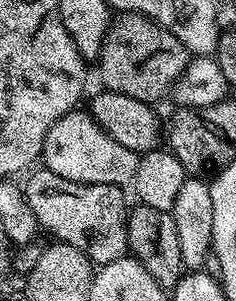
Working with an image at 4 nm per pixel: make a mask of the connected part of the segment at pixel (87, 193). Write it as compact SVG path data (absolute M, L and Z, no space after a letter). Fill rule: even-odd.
M45 167L38 168L24 181L24 192L32 211L36 211L39 226L45 232L47 229L55 242L76 247L76 251L84 251L84 255L98 267L127 256L128 204L122 194L125 192L119 186L85 185L64 179Z

